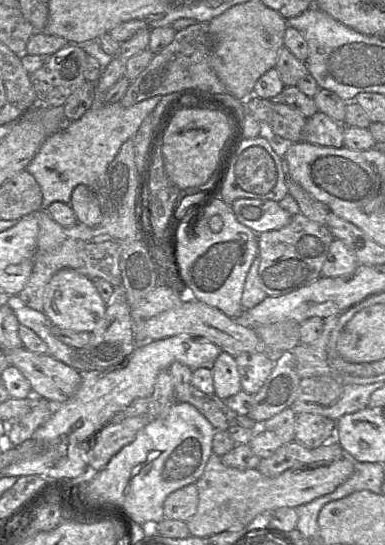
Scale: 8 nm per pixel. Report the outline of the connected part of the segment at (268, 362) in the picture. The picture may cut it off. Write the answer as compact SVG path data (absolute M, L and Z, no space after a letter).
M244 352L235 357L242 390L255 395L273 371L275 362L265 353Z

